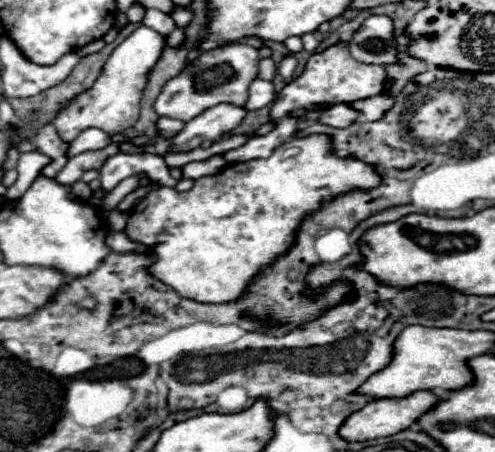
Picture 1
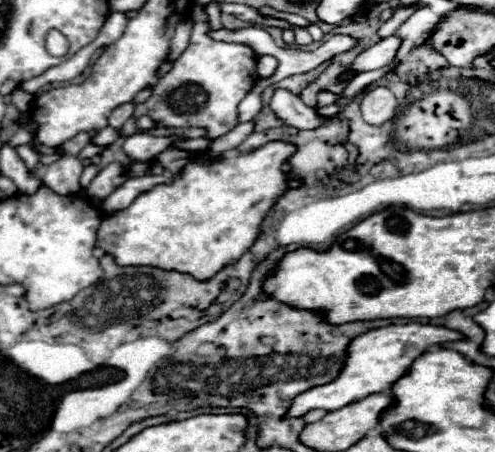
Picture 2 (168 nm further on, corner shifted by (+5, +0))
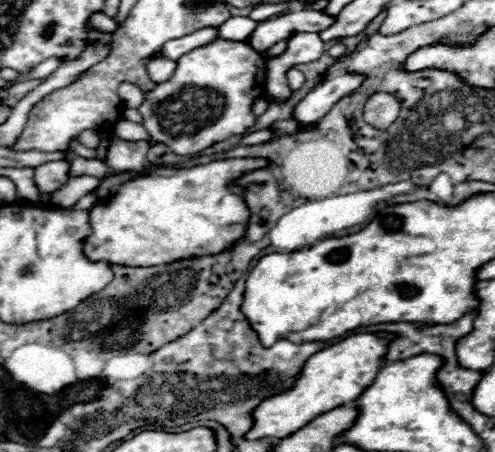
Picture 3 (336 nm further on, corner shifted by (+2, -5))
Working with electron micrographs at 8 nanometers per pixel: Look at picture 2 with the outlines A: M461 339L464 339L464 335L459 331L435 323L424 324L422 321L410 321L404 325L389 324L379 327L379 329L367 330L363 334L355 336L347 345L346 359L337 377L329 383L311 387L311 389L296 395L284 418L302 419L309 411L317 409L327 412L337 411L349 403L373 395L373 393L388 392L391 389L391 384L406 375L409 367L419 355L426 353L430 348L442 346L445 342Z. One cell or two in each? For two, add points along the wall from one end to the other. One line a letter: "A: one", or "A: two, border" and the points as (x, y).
A: one

